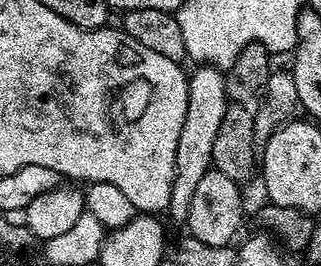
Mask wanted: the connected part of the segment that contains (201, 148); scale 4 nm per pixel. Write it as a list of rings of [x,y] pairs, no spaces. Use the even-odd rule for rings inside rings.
[[[198,66],[195,69],[188,76],[188,110],[184,114],[184,126],[180,126],[180,142],[176,142],[174,181],[168,209],[168,216],[179,226],[185,225],[197,184],[204,179],[204,174],[212,171],[212,146],[216,143],[220,122],[224,122],[226,109],[225,75],[213,66]]]

